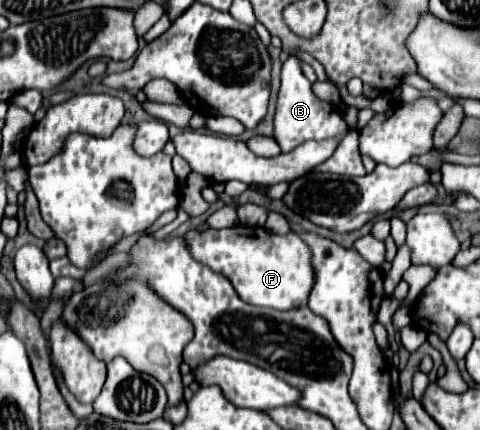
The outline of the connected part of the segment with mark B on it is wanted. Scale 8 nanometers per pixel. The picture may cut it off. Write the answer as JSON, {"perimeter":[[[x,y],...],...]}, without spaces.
{"perimeter":[[[289,56],[281,68],[281,88],[277,94],[275,116],[273,116],[273,136],[281,146],[281,152],[291,152],[305,140],[323,140],[331,136],[339,136],[347,130],[345,120],[339,110],[329,102],[319,100],[311,92],[311,82],[301,72],[301,62],[295,56]]]}

